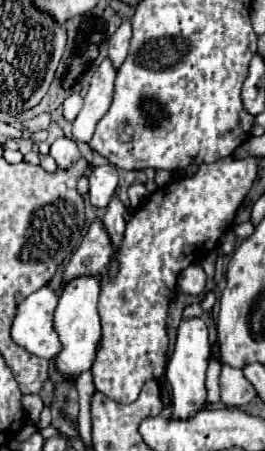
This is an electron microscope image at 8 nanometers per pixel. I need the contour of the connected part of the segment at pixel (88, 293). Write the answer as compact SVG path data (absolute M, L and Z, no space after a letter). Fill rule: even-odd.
M97 274L77 276L77 280L71 280L61 292L61 298L55 310L55 330L61 338L63 350L55 358L55 364L67 378L79 376L83 370L89 370L95 360L95 348L101 338L101 324L99 324L99 312L97 312L99 294L101 294L101 276Z

